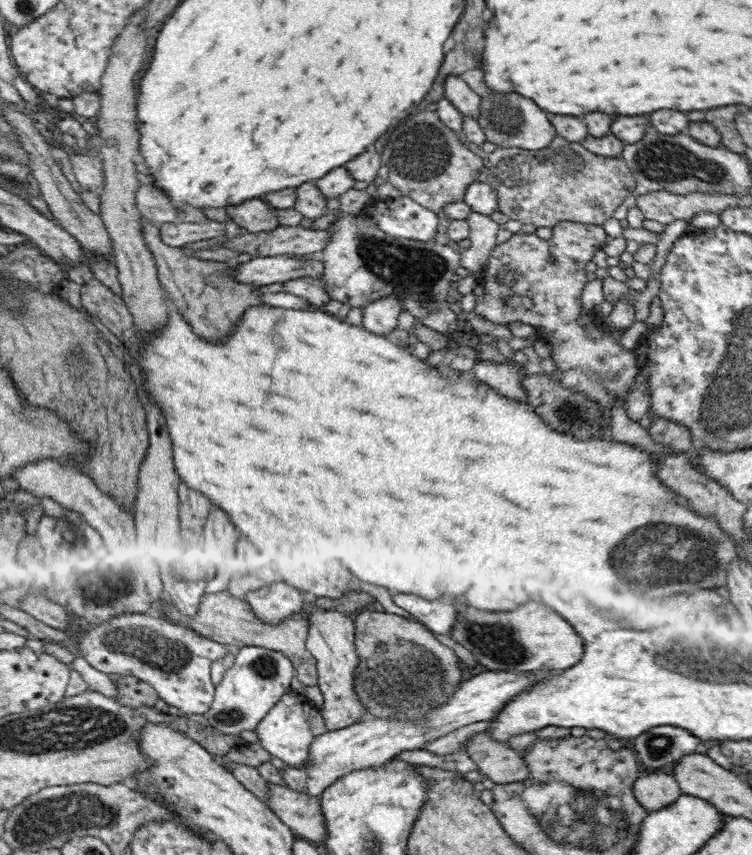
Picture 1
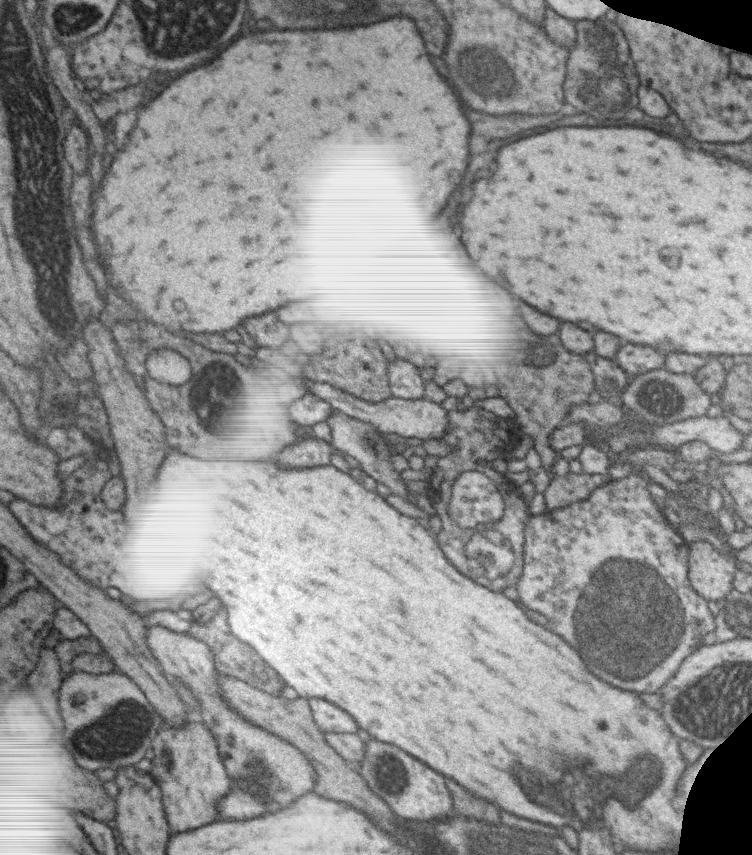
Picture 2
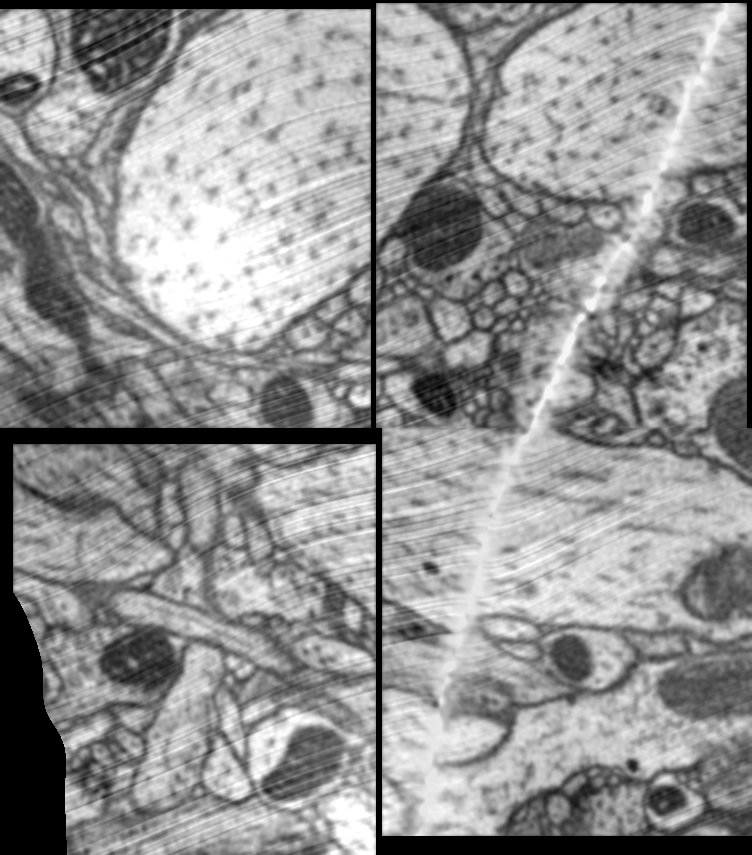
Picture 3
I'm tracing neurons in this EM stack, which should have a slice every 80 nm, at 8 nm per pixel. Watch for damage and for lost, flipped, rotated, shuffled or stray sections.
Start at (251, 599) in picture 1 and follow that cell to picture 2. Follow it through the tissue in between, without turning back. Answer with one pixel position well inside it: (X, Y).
(285, 773)

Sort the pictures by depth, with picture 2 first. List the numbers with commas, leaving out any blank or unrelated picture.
2, 3, 1

